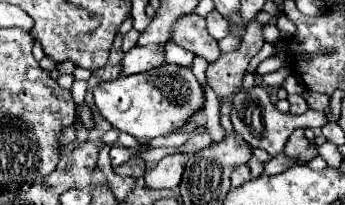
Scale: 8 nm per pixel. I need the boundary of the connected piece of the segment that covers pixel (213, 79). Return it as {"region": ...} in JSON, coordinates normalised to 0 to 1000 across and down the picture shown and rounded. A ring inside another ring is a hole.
{"region":[[[736,93],[713,122],[707,190],[684,249],[643,259],[620,307],[603,317],[597,395],[638,473],[667,473],[701,424],[701,376],[719,337],[725,288],[759,239],[765,180],[759,180],[759,122]]]}

